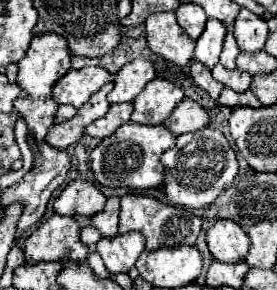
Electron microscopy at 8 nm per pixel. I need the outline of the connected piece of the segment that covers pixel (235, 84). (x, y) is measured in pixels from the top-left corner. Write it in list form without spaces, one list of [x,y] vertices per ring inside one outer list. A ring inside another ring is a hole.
[[[216,65],[214,69],[212,69],[212,75],[214,75],[214,79],[216,81],[220,81],[224,87],[230,87],[230,89],[234,89],[234,91],[238,91],[238,93],[242,93],[242,91],[246,91],[248,87],[250,87],[250,81],[252,81],[252,77],[250,75],[246,75],[246,71],[238,71],[238,69],[226,69],[224,65]]]

